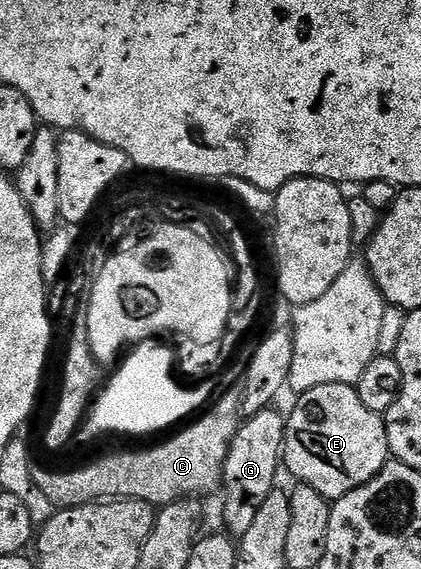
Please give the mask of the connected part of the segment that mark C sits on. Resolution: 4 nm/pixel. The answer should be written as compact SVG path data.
M239 389L226 391L220 399L215 399L216 407L209 414L201 413L188 424L193 426L185 425L181 434L174 435L161 446L152 446L149 450L132 450L129 454L108 454L69 474L37 469L36 486L42 488L42 492L46 492L46 496L50 496L58 508L126 498L137 498L154 508L161 508L181 499L198 496L194 494L208 494L215 486L217 489L221 485L228 446L240 429L240 396Z

